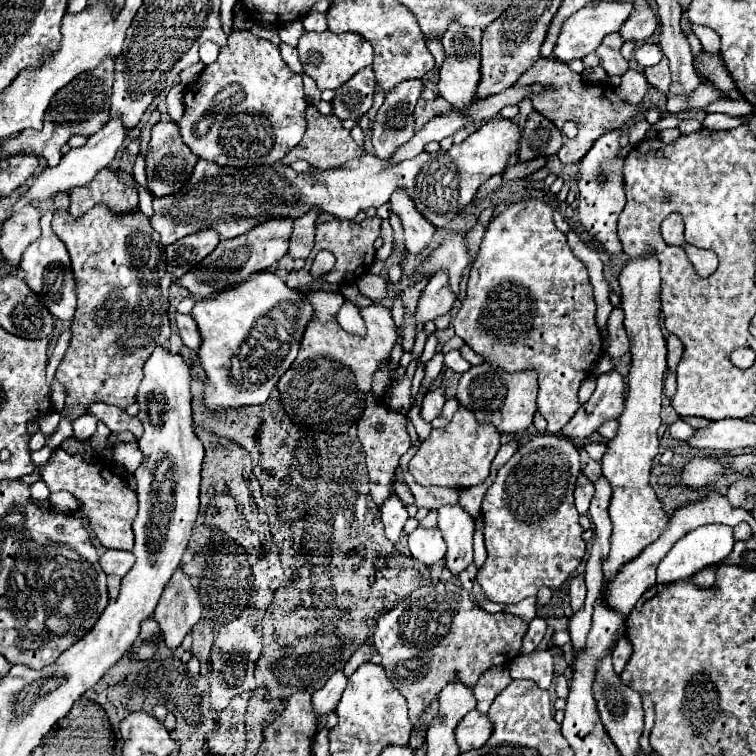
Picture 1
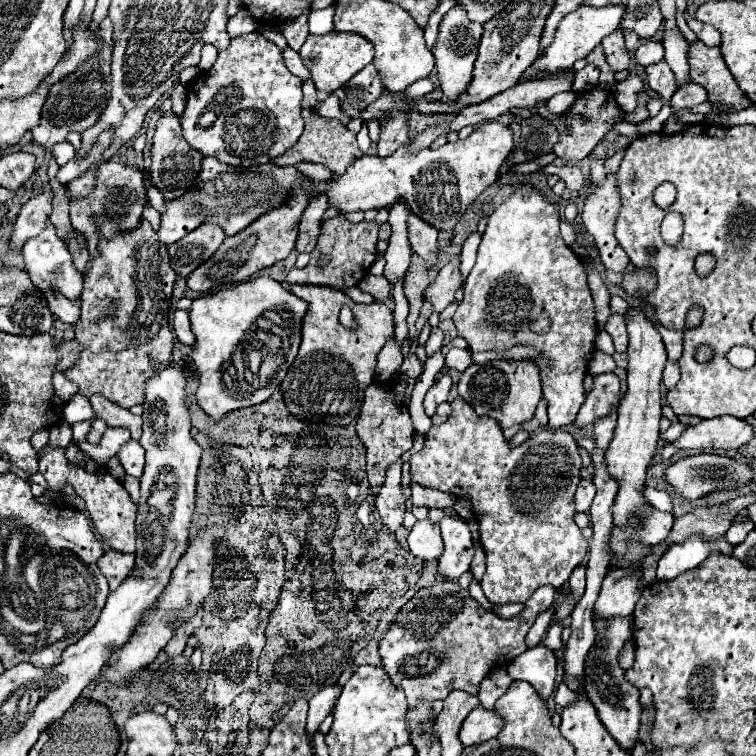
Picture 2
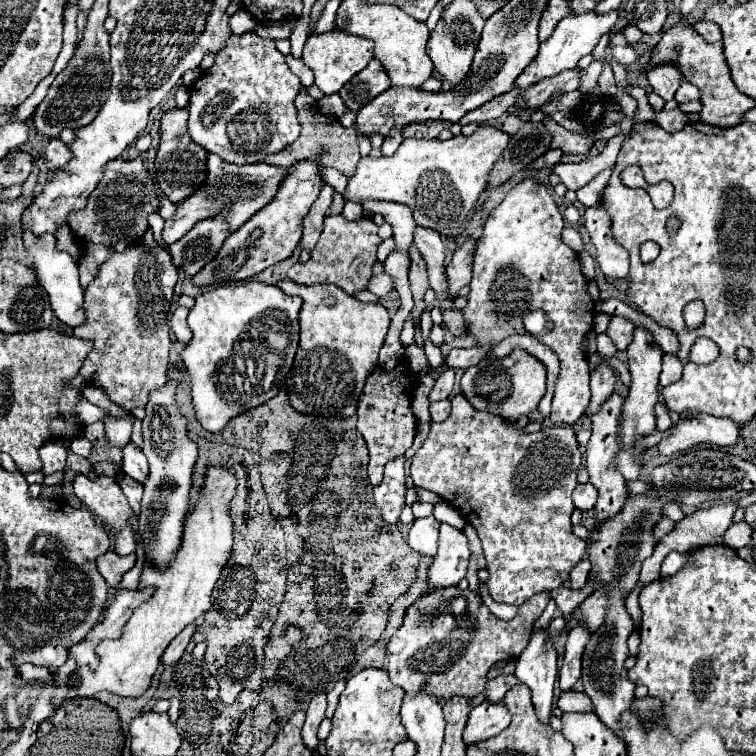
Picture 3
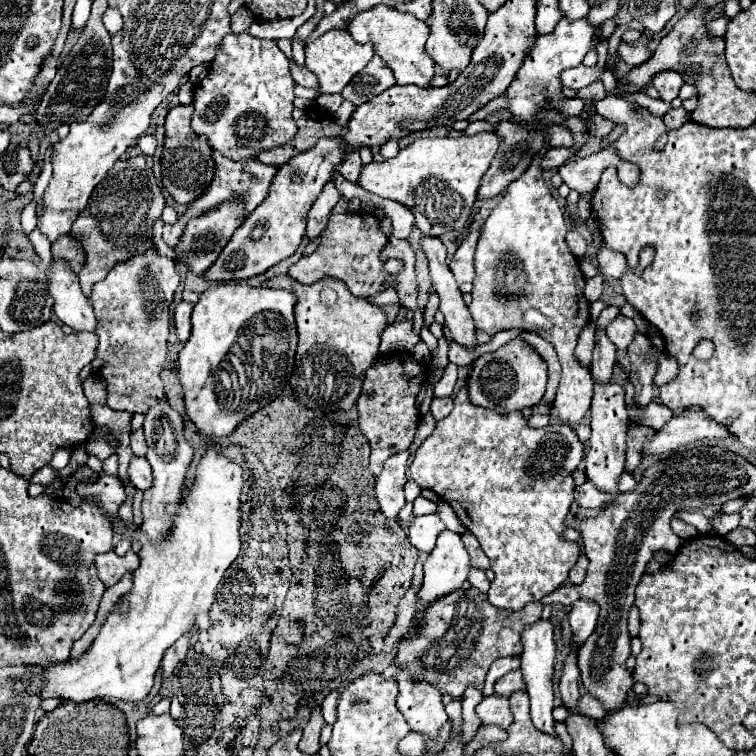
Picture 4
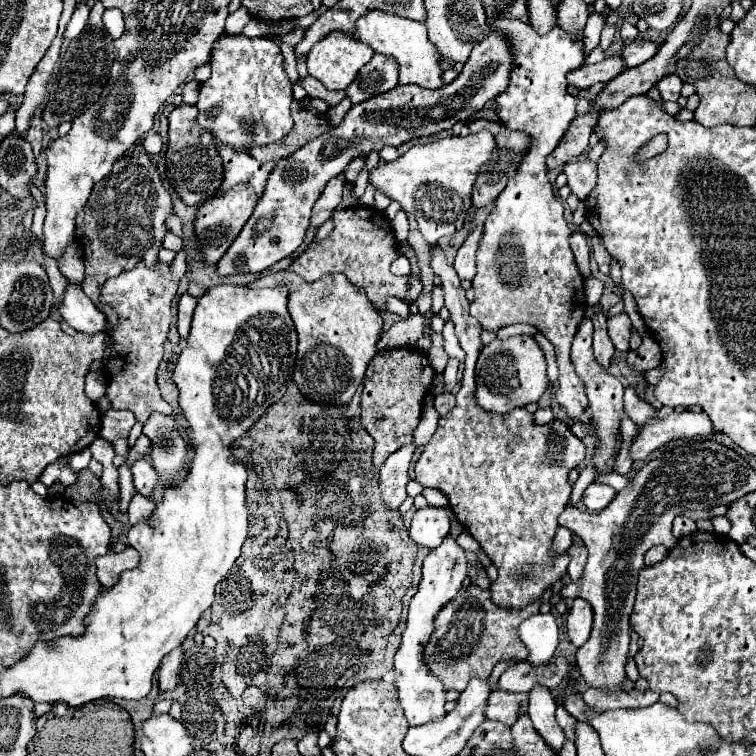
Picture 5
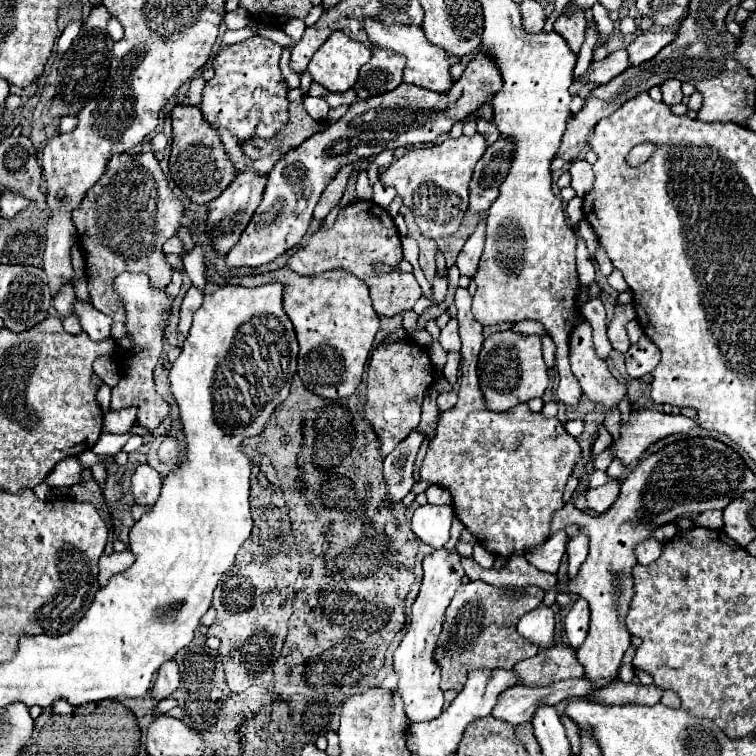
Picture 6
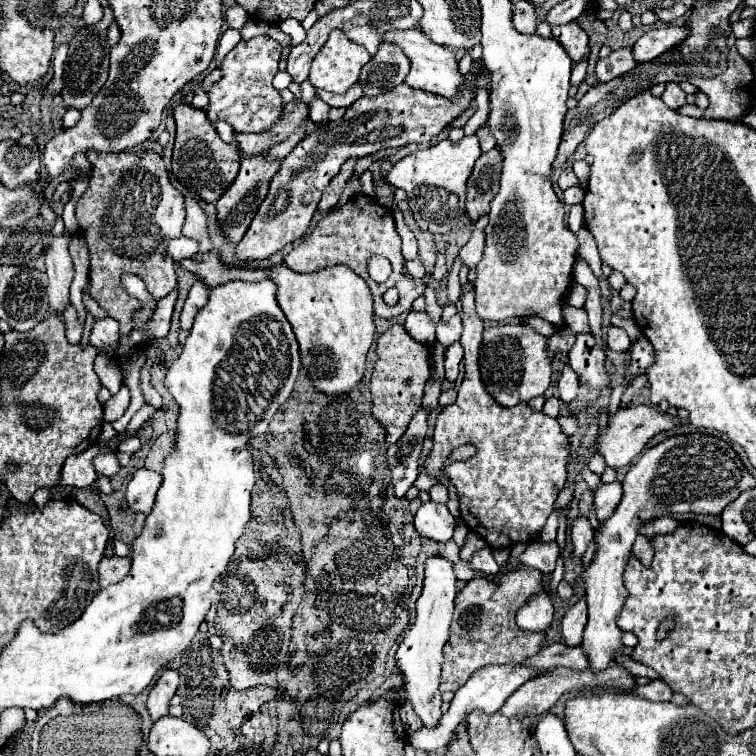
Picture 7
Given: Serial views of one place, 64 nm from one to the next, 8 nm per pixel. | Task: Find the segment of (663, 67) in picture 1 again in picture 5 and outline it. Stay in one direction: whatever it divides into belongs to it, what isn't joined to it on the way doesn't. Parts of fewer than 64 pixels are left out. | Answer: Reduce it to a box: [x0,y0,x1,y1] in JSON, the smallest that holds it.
[656,76,682,102]

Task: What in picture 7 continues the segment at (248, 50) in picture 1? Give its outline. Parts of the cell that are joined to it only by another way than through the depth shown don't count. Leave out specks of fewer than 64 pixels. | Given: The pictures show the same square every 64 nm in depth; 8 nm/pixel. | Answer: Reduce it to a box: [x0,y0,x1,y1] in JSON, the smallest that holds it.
[206,36,284,134]

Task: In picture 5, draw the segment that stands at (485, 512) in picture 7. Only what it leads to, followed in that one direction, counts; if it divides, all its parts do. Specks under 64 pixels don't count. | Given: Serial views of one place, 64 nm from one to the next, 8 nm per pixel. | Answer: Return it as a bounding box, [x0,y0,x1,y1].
[414,246,586,608]

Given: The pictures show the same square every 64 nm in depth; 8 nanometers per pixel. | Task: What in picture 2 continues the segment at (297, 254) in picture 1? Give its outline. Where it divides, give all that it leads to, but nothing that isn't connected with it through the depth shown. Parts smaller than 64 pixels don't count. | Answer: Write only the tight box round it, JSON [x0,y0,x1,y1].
[294,194,328,254]

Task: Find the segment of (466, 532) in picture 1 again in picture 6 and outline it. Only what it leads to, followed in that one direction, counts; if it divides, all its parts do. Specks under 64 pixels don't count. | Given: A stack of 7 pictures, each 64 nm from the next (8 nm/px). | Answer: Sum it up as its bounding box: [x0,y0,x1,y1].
[394,548,464,724]

